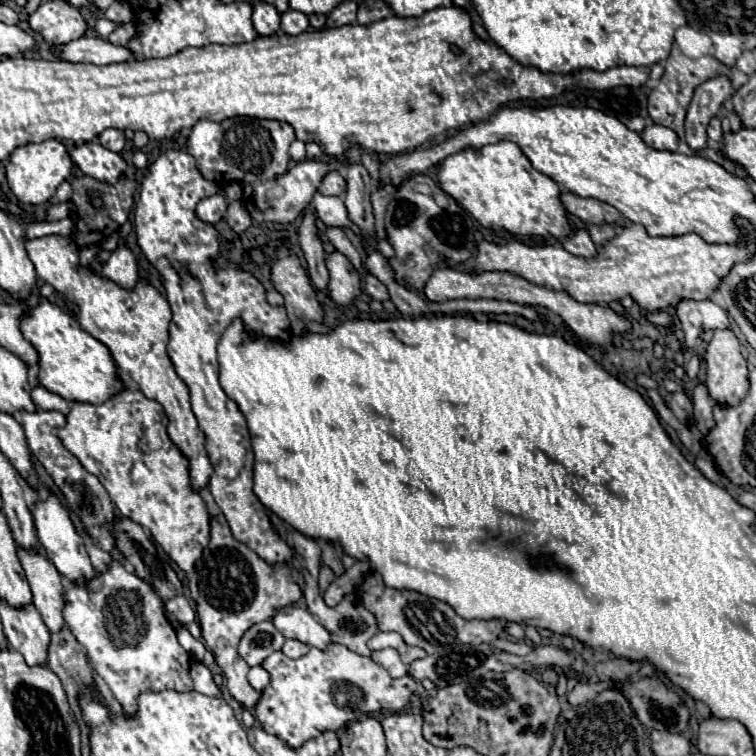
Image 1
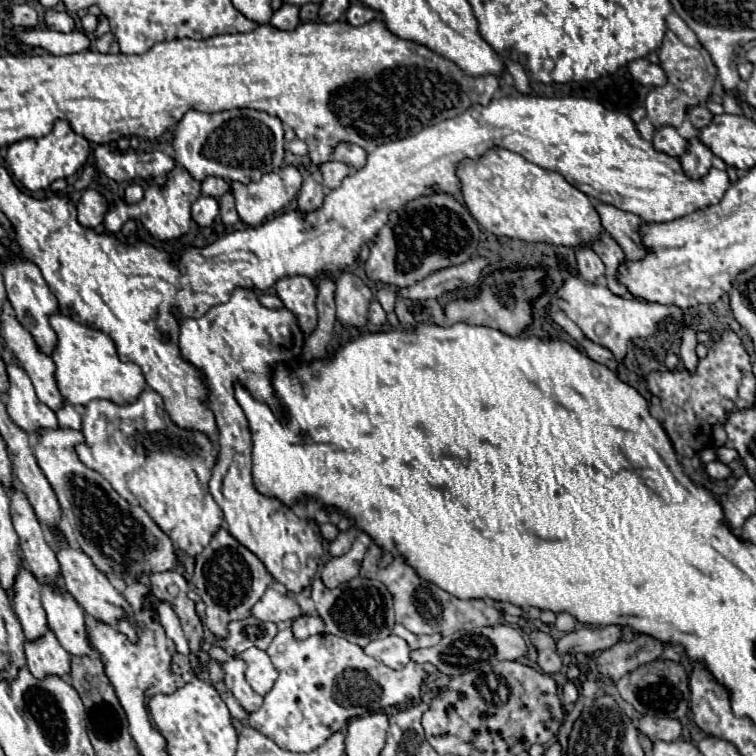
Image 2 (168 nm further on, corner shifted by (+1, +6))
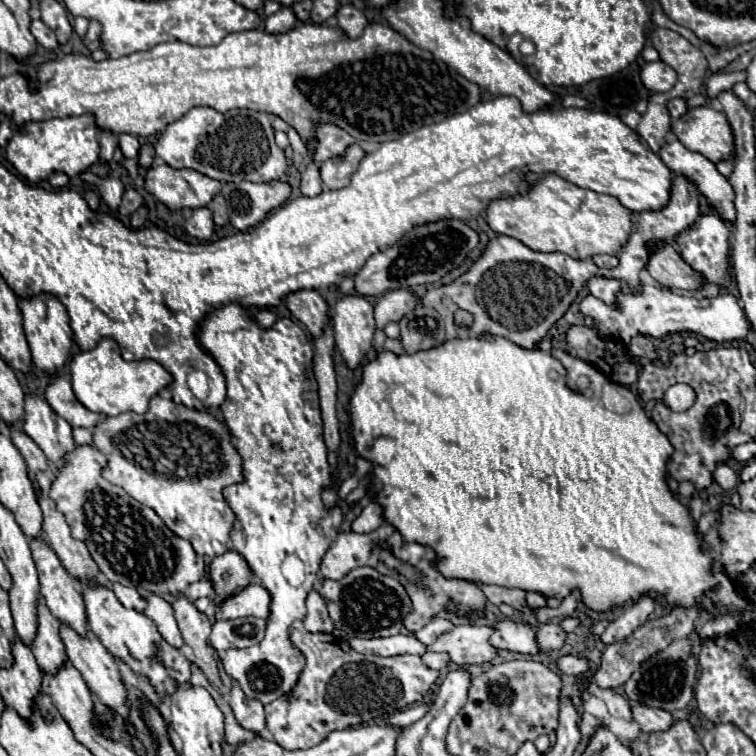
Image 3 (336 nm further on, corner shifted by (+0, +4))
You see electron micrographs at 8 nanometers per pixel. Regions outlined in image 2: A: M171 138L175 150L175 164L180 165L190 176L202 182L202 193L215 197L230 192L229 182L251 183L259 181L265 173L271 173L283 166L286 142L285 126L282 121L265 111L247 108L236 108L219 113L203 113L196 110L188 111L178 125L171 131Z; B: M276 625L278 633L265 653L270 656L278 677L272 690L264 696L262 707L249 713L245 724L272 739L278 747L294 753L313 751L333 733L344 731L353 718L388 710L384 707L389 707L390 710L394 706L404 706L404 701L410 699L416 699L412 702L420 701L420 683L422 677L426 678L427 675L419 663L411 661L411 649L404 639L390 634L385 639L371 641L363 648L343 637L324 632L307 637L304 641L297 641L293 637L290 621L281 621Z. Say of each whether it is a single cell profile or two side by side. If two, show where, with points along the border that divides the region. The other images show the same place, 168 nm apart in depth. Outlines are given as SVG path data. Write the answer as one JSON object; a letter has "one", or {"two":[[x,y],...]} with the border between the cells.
{"A":{"two":[[201,181],[213,175],[219,176],[228,182]]},"B":{"two":[[363,648],[367,654],[396,670],[400,670],[410,659]]}}

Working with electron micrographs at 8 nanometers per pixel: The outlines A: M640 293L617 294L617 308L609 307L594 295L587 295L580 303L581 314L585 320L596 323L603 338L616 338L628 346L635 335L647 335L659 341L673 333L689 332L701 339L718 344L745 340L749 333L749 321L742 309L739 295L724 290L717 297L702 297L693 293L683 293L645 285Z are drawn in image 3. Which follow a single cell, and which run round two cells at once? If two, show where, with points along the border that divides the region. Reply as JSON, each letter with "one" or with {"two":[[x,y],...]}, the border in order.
{"A":"one"}

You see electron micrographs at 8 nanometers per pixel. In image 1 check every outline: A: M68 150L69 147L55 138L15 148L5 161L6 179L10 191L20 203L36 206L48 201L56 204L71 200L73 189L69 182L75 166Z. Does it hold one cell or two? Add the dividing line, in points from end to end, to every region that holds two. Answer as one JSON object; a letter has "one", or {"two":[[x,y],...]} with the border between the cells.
{"A":{"two":[[69,179],[66,179],[56,189],[50,200]]}}

